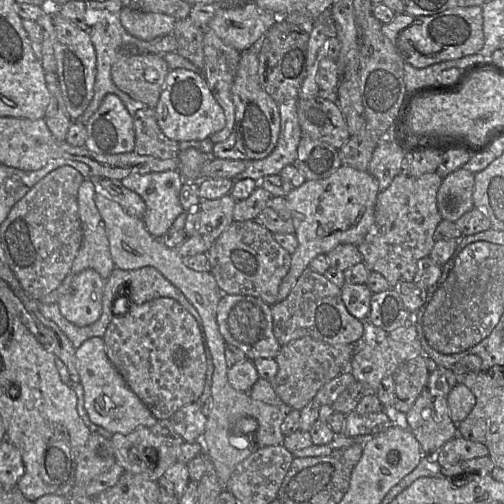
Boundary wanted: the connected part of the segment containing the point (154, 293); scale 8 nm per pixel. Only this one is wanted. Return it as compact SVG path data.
M150 266L142 267L136 270L122 270L114 268L105 282L101 315L95 323L89 326L79 327L66 320L61 315L57 303L39 304L38 309L43 317L55 323L59 329L69 338L73 346L78 348L89 338L103 338L109 323L111 322L114 315L116 315L116 310L121 311L126 308L130 308L131 304L142 305L146 302L162 297L172 298L177 301L182 307L184 307L190 314L193 315L198 324L201 326L201 317L195 307L177 287L175 287L167 278L163 276L163 274L161 274L161 272Z

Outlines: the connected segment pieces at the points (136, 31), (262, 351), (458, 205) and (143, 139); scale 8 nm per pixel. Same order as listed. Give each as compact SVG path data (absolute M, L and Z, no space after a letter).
M123 6L120 11L120 21L126 31L143 41L172 33L177 20L161 13L146 13Z
M223 294L217 306L216 321L225 343L243 351L251 360L274 359L281 348L273 332L271 306L259 298L249 295Z
M460 168L443 178L438 191L438 207L443 219L456 222L474 208L474 174Z
M154 109L137 111L132 118L135 129L134 153L159 159L178 158L181 153L179 142L169 139L161 131Z

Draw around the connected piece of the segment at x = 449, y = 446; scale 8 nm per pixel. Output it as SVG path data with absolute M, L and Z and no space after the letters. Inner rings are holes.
M460 435L448 441L433 455L442 467L485 456L489 456L489 450L485 445Z

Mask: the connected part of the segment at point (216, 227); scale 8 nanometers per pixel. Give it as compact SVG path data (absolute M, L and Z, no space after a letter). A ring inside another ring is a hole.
M231 194L217 199L201 199L193 209L186 211L186 236L200 236L212 246L223 231L234 222L235 203L236 200Z

